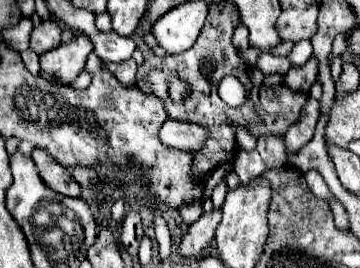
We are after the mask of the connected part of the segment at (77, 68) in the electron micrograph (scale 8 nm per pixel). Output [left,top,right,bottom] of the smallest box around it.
[39,33,91,85]

